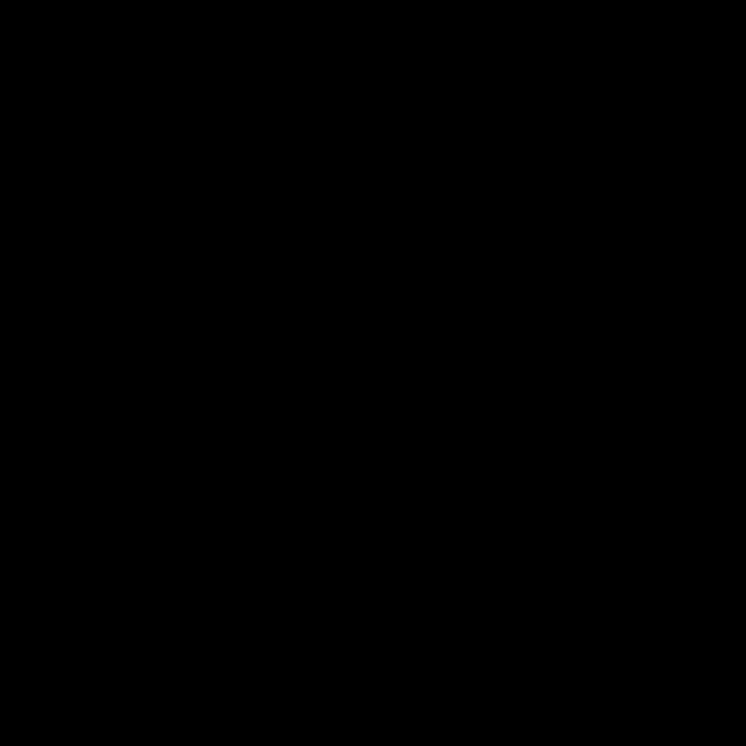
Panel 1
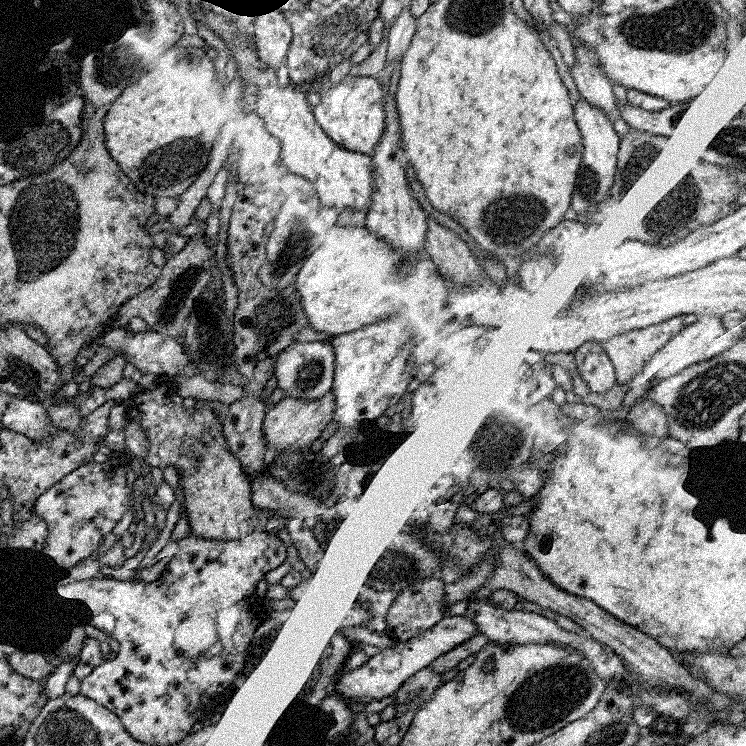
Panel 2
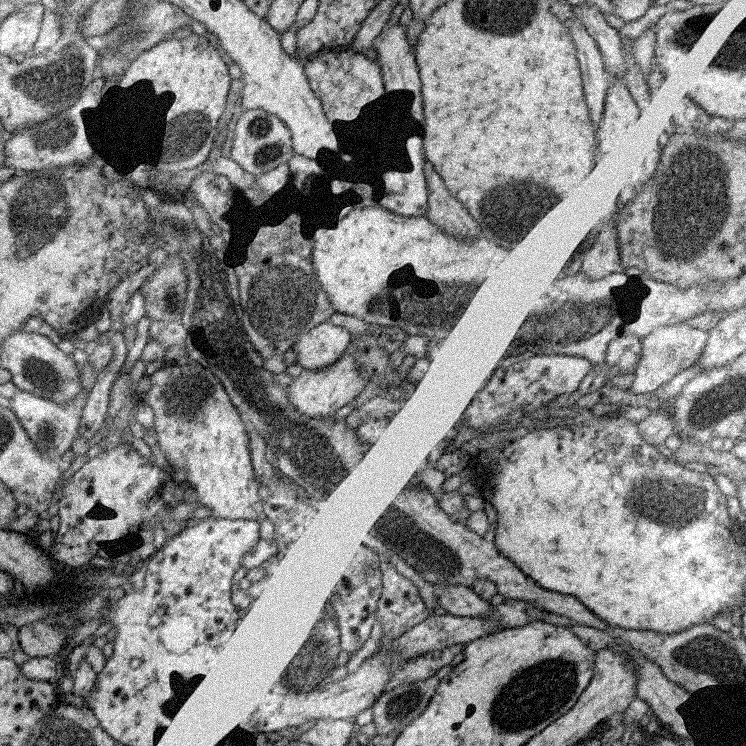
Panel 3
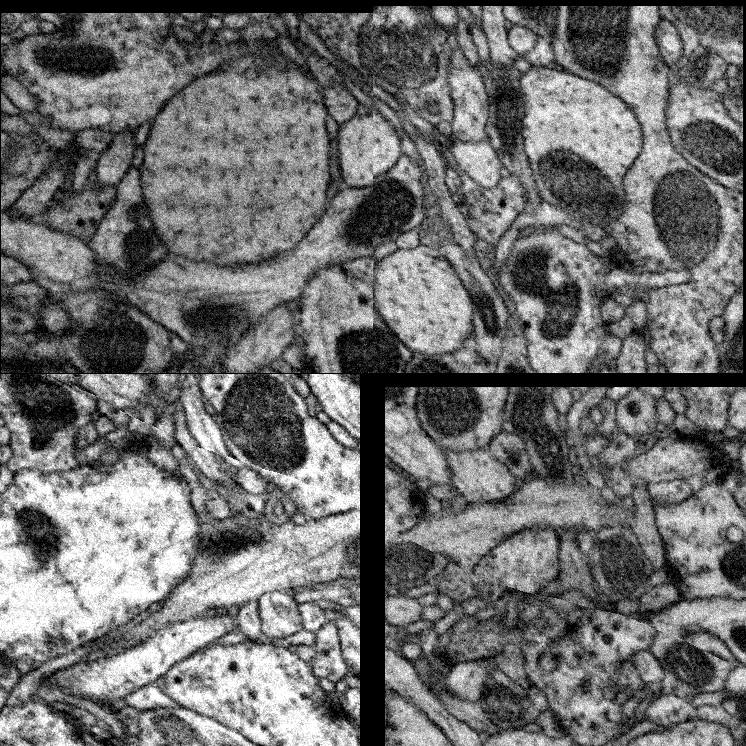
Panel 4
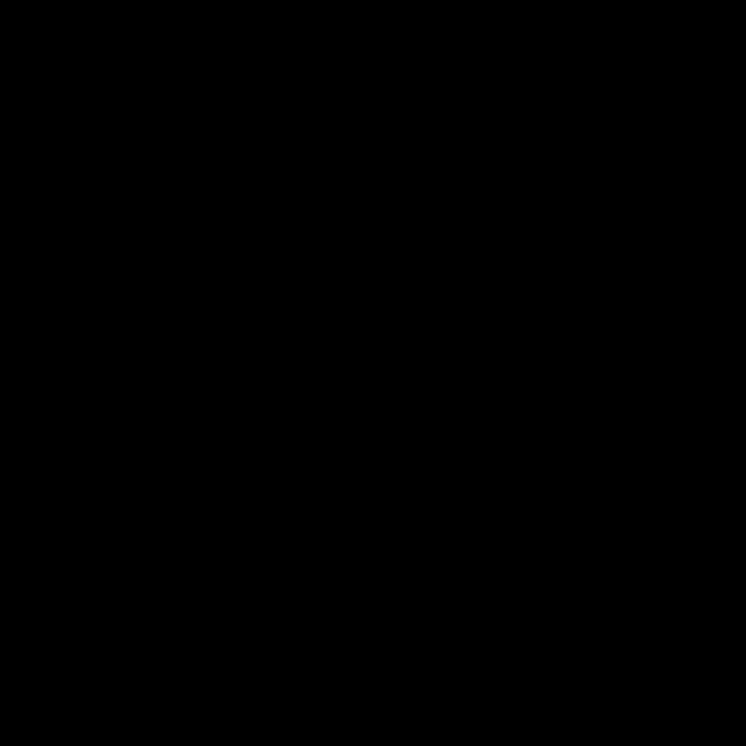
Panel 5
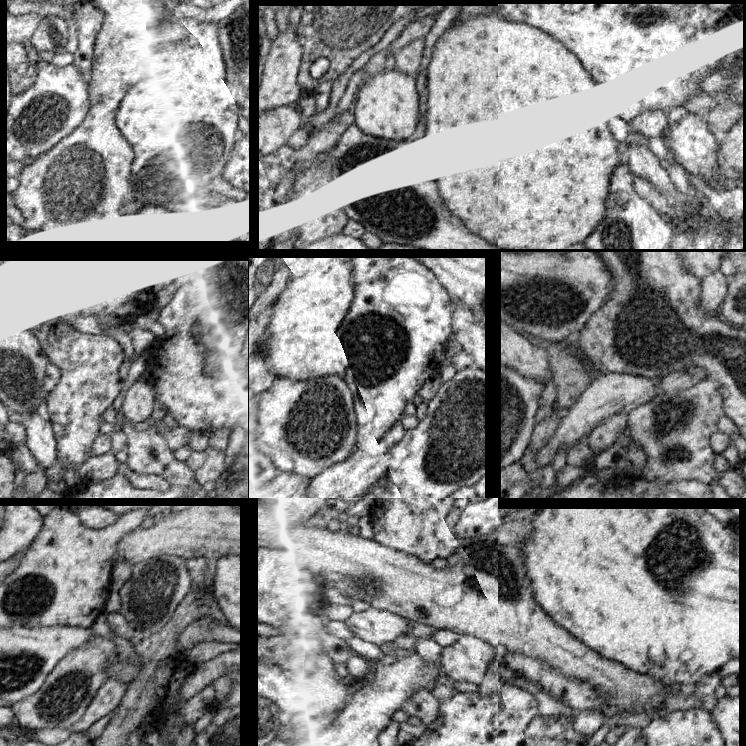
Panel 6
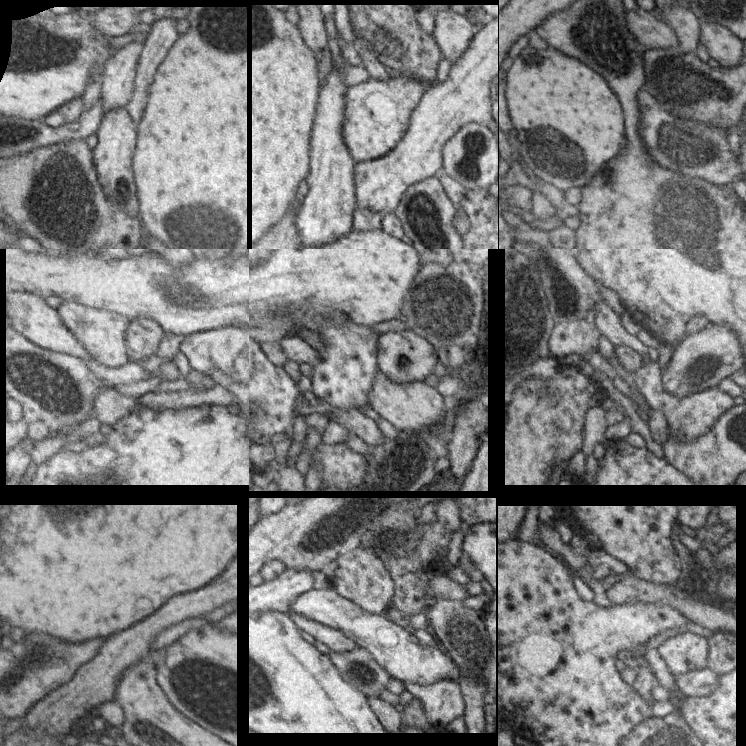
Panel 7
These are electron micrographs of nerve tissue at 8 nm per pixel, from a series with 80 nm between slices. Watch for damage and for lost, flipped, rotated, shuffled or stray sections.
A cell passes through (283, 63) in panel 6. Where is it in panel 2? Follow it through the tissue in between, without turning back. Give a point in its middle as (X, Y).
(274, 34)

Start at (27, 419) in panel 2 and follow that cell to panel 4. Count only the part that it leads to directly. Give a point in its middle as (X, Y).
(742, 406)

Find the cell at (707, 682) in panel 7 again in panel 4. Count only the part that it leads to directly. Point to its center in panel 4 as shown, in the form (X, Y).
(741, 681)

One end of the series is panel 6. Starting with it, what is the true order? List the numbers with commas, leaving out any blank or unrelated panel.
6, 4, 2, 7, 3

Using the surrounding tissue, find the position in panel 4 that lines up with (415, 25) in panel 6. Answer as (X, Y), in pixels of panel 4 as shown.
(337, 78)

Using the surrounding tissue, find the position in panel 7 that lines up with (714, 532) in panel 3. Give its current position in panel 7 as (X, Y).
(29, 533)

